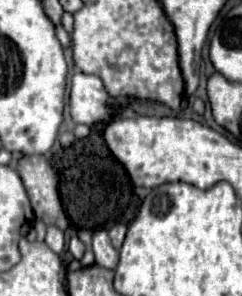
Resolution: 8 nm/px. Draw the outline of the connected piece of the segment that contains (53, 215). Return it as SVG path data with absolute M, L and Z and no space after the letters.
M22 156L18 162L18 174L26 186L32 210L38 220L46 226L58 226L60 230L68 228L68 218L62 210L56 174L44 156Z

